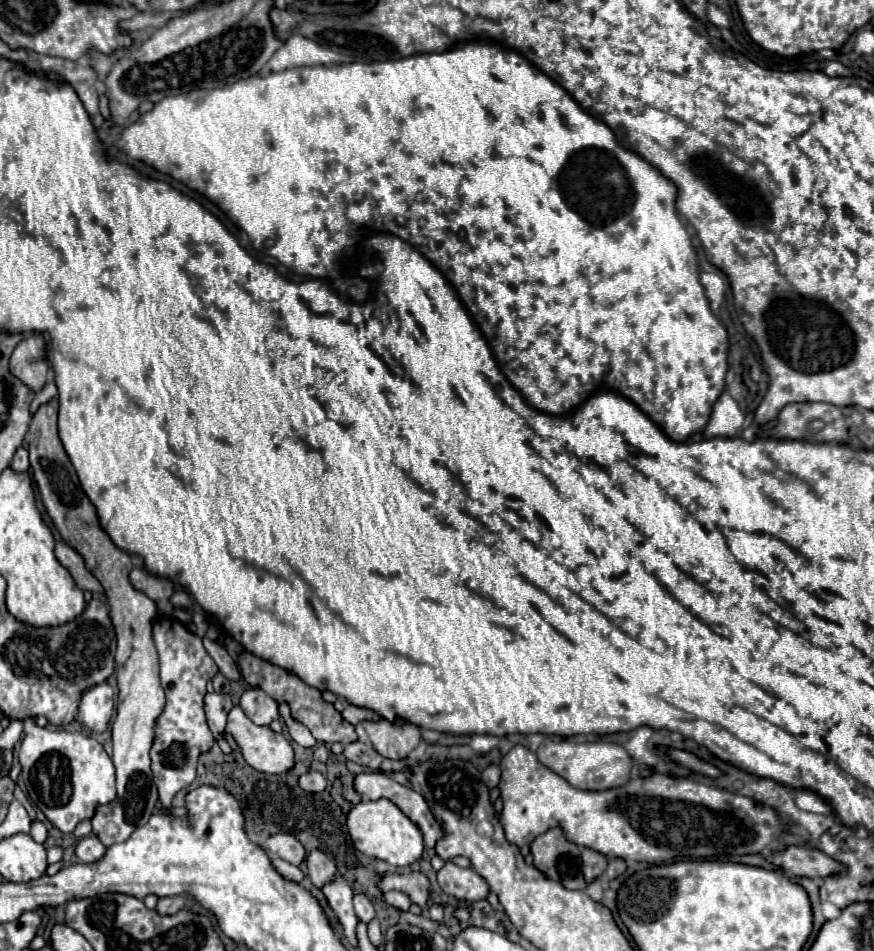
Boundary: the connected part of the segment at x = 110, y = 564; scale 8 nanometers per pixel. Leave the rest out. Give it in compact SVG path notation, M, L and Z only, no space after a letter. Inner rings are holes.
M57 398L49 400L47 404L41 404L39 410L33 414L33 420L31 420L31 426L29 426L29 432L25 436L27 444L29 444L29 460L31 460L31 468L33 468L33 478L37 482L37 488L39 488L39 494L41 494L41 500L47 508L47 514L51 516L53 524L57 526L61 538L71 546L75 548L83 558L85 558L85 564L89 568L89 572L93 576L99 578L99 582L103 584L105 588L105 596L109 600L109 610L111 610L111 620L113 620L113 628L115 628L115 634L117 634L117 654L115 654L115 662L117 662L117 682L119 682L119 698L117 698L117 716L111 724L111 742L113 742L113 764L115 764L115 770L117 770L117 798L101 808L97 808L95 816L91 818L91 824L93 824L93 834L105 844L105 846L111 846L115 842L125 842L131 832L139 826L143 826L149 816L153 814L153 808L157 806L157 788L153 788L153 772L149 768L149 748L153 744L153 728L155 728L155 722L157 722L157 716L161 716L163 708L165 708L165 690L161 688L161 682L159 682L159 658L157 658L157 650L153 650L153 638L151 638L151 626L153 626L153 620L157 618L157 604L145 596L143 592L135 590L129 582L129 572L133 568L131 564L131 556L117 548L113 544L113 540L109 538L109 534L101 528L99 524L99 518L95 514L95 506L89 502L89 498L85 496L85 492L81 490L81 484L77 480L77 474L75 474L75 468L69 460L69 456L65 454L65 448L57 436ZM109 824L117 824L119 832L109 836L105 834L105 828Z

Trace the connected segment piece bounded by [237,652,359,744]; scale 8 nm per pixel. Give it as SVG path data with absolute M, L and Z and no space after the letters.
M241 652L239 658L237 658L237 666L239 666L241 676L247 684L251 684L253 688L265 690L277 702L287 702L289 708L291 708L291 718L295 722L301 722L303 726L307 726L315 740L327 742L327 744L333 744L333 742L349 744L349 742L355 742L359 738L355 726L351 726L347 720L343 720L343 716L333 708L333 704L323 700L321 690L317 690L313 686L307 686L297 674L287 672L279 666L273 666L271 662L263 660L263 658L259 658L251 652Z

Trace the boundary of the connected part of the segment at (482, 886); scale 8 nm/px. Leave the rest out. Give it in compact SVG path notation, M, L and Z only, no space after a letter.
M445 862L445 866L437 872L437 882L445 894L457 900L475 902L489 894L487 882L473 868L461 868L453 862Z

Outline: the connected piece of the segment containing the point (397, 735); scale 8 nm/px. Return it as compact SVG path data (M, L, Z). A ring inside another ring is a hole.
M403 718L363 722L363 728L373 744L373 748L393 760L405 758L421 740L419 728Z

